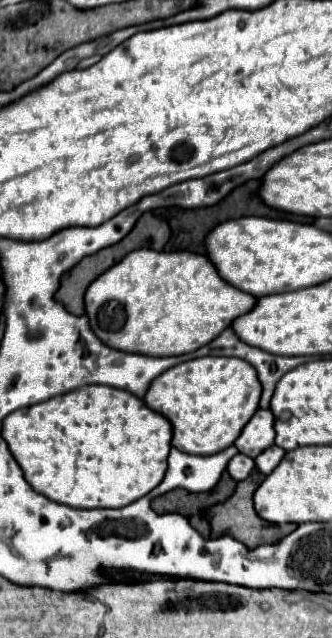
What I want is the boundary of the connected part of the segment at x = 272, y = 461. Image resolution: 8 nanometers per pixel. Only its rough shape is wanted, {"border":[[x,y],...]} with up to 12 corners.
{"border":[[278,446],[264,450],[254,462],[262,474],[270,474],[282,460]]}

